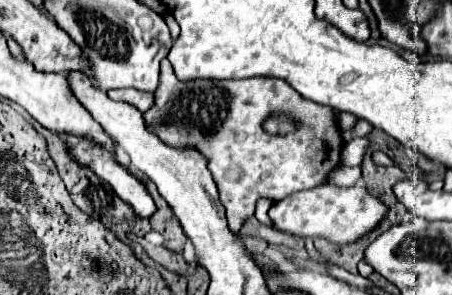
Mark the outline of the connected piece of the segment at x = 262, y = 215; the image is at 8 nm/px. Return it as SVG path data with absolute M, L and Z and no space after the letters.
M260 200L258 206L256 206L256 220L264 226L273 228L273 223L268 217L268 210L270 210L270 202L268 200Z

